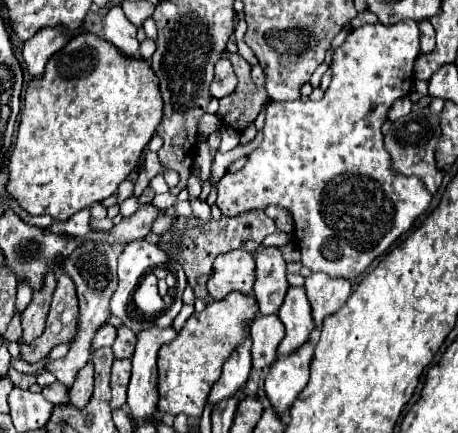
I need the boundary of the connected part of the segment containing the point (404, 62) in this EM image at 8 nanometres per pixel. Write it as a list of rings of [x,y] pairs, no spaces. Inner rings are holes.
[[[412,20],[392,26],[360,26],[348,34],[340,48],[334,50],[330,64],[332,84],[322,100],[270,100],[262,130],[264,140],[248,156],[248,162],[240,172],[224,174],[216,184],[216,206],[220,212],[232,218],[250,210],[264,210],[268,204],[280,204],[294,218],[294,238],[302,254],[302,266],[312,272],[324,272],[332,278],[360,278],[378,256],[412,228],[414,220],[428,210],[432,200],[424,186],[420,186],[418,178],[400,178],[400,174],[388,170],[388,152],[384,150],[384,138],[380,132],[388,108],[412,88],[414,60],[420,54],[418,36],[418,24]]]

